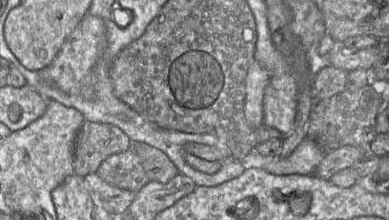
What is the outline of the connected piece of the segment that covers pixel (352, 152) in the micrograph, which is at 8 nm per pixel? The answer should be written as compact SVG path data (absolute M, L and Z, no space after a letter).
M345 145L325 152L314 174L329 180L338 171L352 167L357 161L364 158L367 153L369 153L367 148L353 145Z

